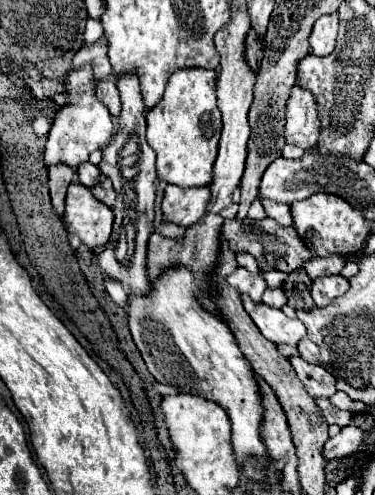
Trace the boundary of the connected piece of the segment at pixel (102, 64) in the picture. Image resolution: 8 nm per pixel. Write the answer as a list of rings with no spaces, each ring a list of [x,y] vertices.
[[[100,37],[96,43],[92,45],[84,45],[76,57],[74,57],[74,63],[72,67],[82,67],[86,63],[90,63],[94,67],[94,73],[98,79],[106,79],[110,73],[112,73],[112,67],[108,63],[108,43],[106,43],[106,37]]]

